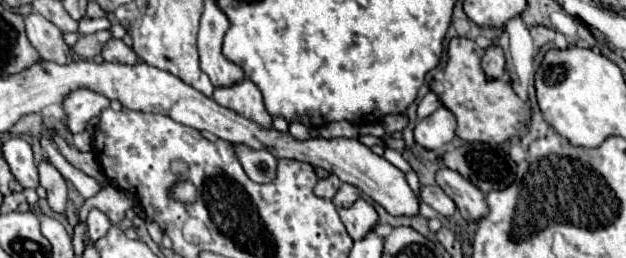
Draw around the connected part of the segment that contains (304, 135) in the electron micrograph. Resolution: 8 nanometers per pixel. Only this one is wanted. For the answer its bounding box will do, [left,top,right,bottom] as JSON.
[285,120,317,140]

